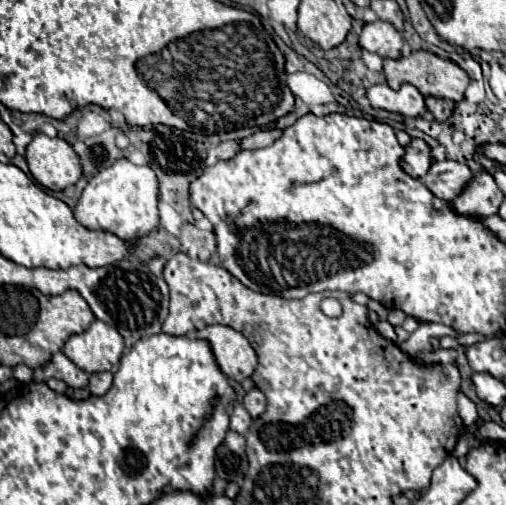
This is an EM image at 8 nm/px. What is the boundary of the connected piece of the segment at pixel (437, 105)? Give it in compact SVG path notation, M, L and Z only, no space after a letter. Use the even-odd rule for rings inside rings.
M426 97L428 103L428 111L434 115L436 121L446 121L452 111L454 111L454 103L446 101L446 99L438 99L438 97Z

